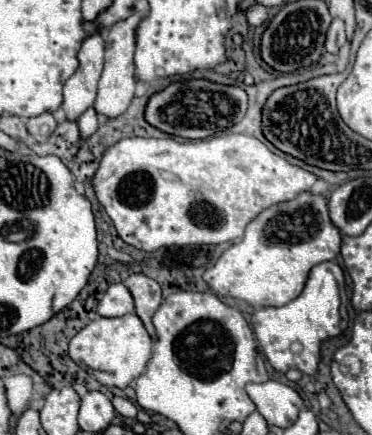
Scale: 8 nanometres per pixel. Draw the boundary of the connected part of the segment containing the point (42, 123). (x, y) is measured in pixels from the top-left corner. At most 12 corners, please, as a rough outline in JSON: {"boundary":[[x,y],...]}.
{"boundary":[[52,114],[28,118],[26,128],[36,142],[46,142],[56,130]]}

